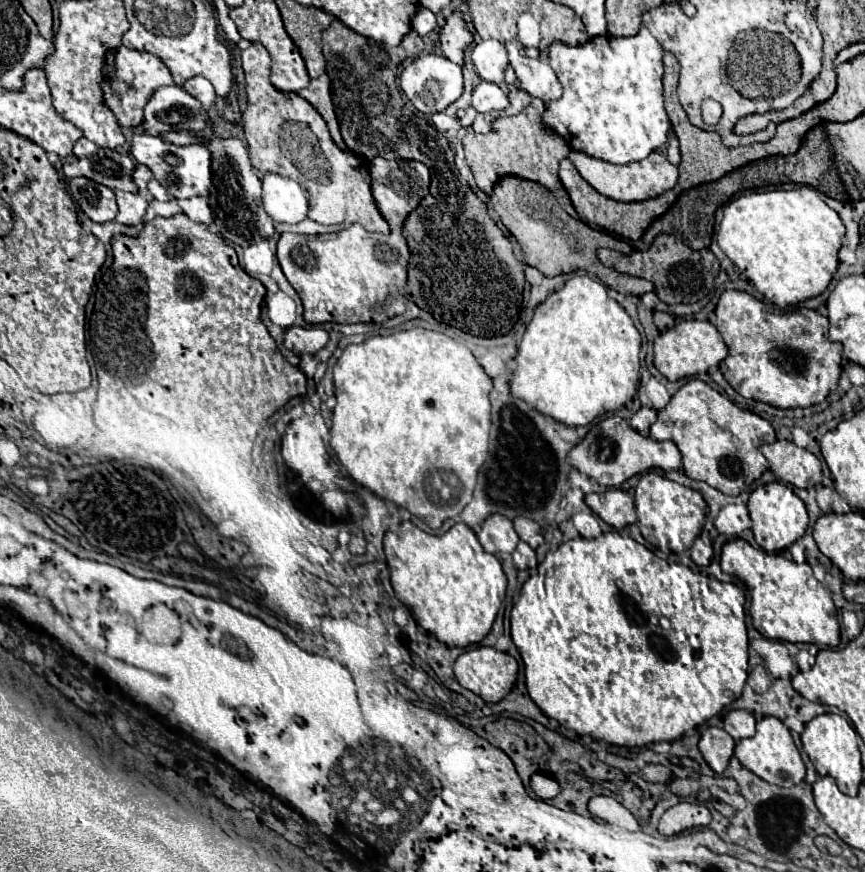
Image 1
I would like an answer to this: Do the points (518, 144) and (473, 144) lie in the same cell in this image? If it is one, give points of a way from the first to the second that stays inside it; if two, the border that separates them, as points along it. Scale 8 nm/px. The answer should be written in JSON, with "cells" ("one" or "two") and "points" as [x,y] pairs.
{"cells":"one","points":[[498,157]]}

